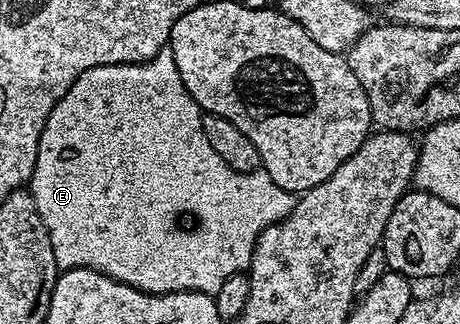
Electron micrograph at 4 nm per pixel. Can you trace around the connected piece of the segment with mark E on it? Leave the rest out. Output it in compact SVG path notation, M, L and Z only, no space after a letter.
M169 47L164 48L145 64L94 66L80 75L78 82L74 82L74 86L66 90L66 94L54 106L54 110L50 110L50 118L46 118L44 129L40 132L30 191L38 206L38 214L50 234L50 246L54 246L57 269L89 268L155 296L167 292L215 294L221 288L222 282L226 282L226 278L239 272L247 273L252 267L254 246L262 230L278 220L286 219L297 201L297 197L282 190L282 186L278 186L268 172L239 172L226 166L226 162L218 158L214 146L210 146L210 141L206 139L202 110L184 88L182 74L178 74L178 62L174 62L174 54Z

